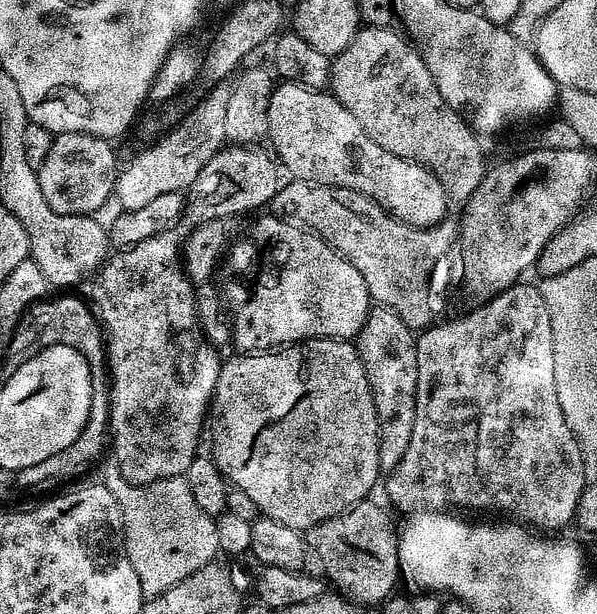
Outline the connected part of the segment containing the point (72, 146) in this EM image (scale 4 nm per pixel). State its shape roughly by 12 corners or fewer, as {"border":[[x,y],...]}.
{"border":[[55,135],[37,165],[48,206],[93,217],[118,187],[111,141]]}

